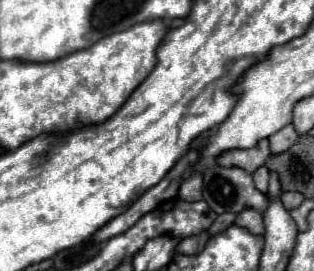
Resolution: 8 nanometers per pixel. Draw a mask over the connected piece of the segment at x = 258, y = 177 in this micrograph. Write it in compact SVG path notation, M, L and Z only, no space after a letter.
M261 166L261 168L257 168L253 174L253 182L255 182L255 186L257 186L257 190L261 190L263 194L267 194L267 184L269 184L269 170L265 168L265 166Z

